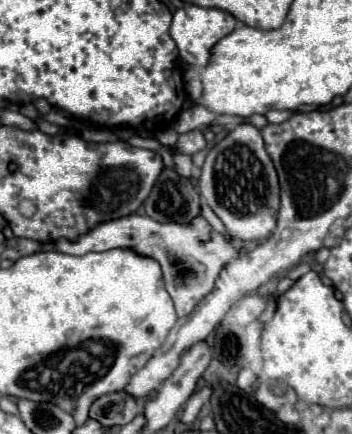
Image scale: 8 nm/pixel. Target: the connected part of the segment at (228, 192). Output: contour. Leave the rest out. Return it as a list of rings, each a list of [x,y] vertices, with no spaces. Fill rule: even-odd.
[[[239,123],[207,153],[199,177],[199,193],[233,237],[259,241],[271,235],[279,211],[279,179],[257,127]]]

